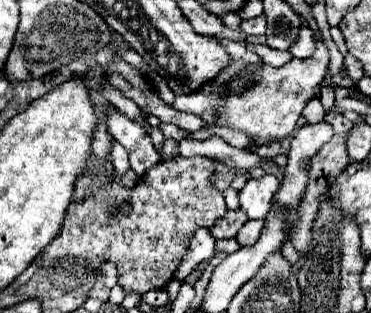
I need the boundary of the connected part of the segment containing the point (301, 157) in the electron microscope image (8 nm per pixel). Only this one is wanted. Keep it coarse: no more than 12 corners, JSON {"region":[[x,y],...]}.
{"region":[[328,122],[306,124],[292,136],[276,202],[296,224],[312,154],[334,136]]}

